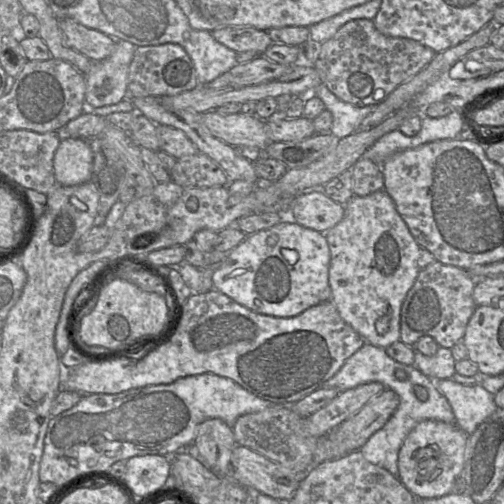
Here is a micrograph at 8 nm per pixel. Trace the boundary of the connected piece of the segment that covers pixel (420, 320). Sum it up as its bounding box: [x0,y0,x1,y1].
[400,261,477,348]

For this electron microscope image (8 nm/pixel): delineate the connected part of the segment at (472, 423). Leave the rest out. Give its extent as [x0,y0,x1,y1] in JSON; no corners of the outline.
[435,378,497,435]

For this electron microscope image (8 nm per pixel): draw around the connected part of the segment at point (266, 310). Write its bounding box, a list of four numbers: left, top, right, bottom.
[212,218,331,317]

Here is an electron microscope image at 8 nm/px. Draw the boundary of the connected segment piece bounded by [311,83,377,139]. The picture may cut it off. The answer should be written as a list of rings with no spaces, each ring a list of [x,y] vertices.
[[[325,84],[318,85],[311,94],[319,97],[325,109],[331,112],[333,123],[330,133],[338,139],[345,138],[358,131],[362,120],[377,106],[358,107],[344,102],[335,96]]]

